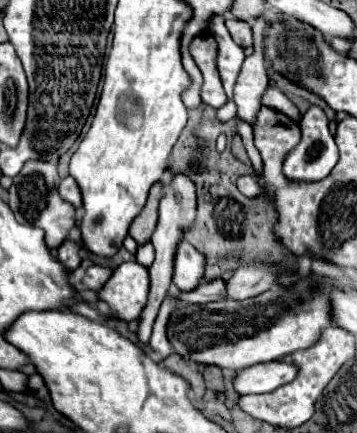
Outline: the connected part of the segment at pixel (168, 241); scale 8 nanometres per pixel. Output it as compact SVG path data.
M175 175L171 181L165 181L165 197L159 203L159 223L157 229L151 237L151 243L155 247L155 261L151 265L151 291L149 291L149 299L147 305L143 307L141 315L139 315L139 329L137 329L137 339L141 345L149 343L151 337L151 327L155 323L155 317L159 313L159 307L165 299L165 295L171 289L171 253L175 253L175 241L183 239L183 229L187 229L187 225L191 225L191 221L195 221L195 205L197 205L197 195L195 195L195 185L191 181L191 177L187 175Z

